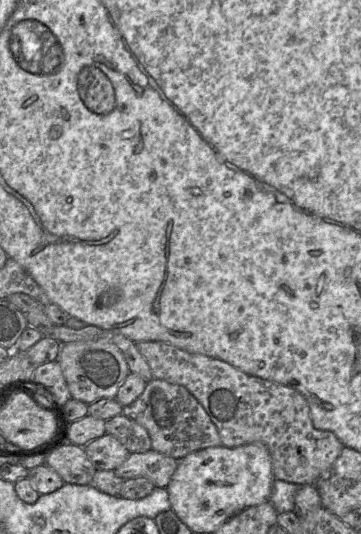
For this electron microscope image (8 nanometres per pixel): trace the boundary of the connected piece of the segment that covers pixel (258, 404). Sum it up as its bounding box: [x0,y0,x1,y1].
[136,341,344,485]

